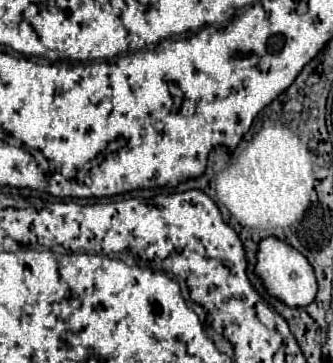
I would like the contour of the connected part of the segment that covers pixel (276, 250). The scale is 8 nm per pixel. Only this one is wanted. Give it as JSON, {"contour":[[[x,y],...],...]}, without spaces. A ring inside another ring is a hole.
{"contour":[[[268,237],[260,243],[258,249],[258,263],[256,263],[256,275],[264,281],[264,287],[268,289],[270,295],[274,295],[276,299],[280,299],[282,303],[290,305],[290,307],[304,307],[310,305],[316,297],[316,277],[314,277],[314,269],[308,263],[308,259],[298,253],[294,247],[290,247],[284,241],[278,241],[274,237]]]}

